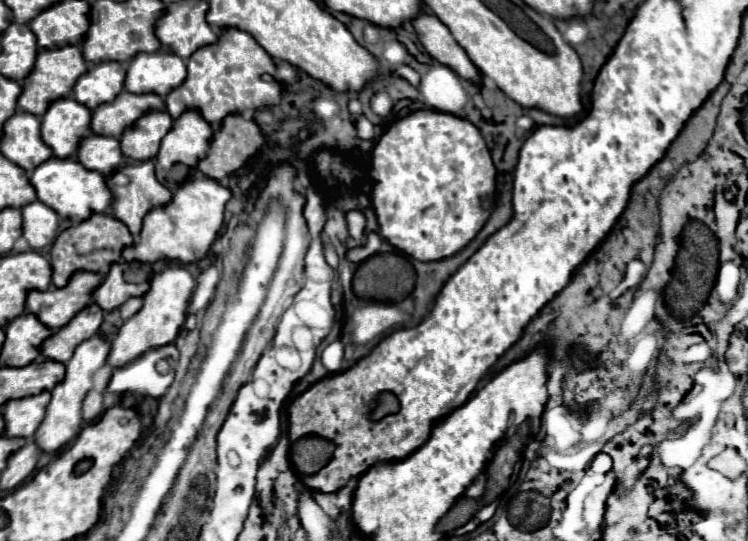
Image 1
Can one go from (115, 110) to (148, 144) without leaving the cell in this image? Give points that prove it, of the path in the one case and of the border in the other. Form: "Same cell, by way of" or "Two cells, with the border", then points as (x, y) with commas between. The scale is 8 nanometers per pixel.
Two cells, with the border (119, 139), (122, 136), (122, 133), (128, 127), (131, 127), (140, 117), (142, 117), (144, 113), (148, 113), (148, 111), (165, 110)

